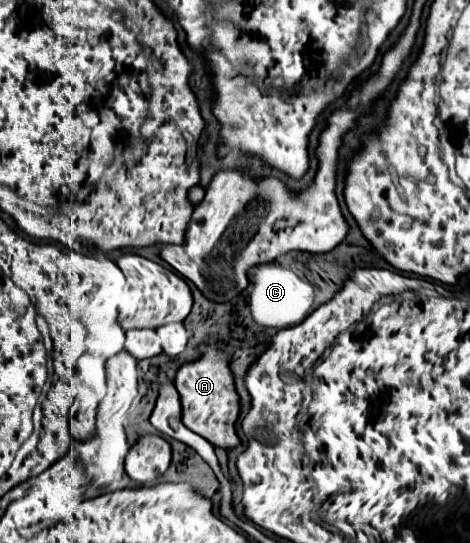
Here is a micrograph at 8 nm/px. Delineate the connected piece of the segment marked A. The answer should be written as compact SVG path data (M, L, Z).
M200 344L196 348L200 358L194 362L186 362L176 372L176 390L182 402L182 422L210 444L232 450L240 446L240 438L236 434L236 420L240 416L240 396L234 386L234 376L230 374L228 354L218 350L214 344Z

